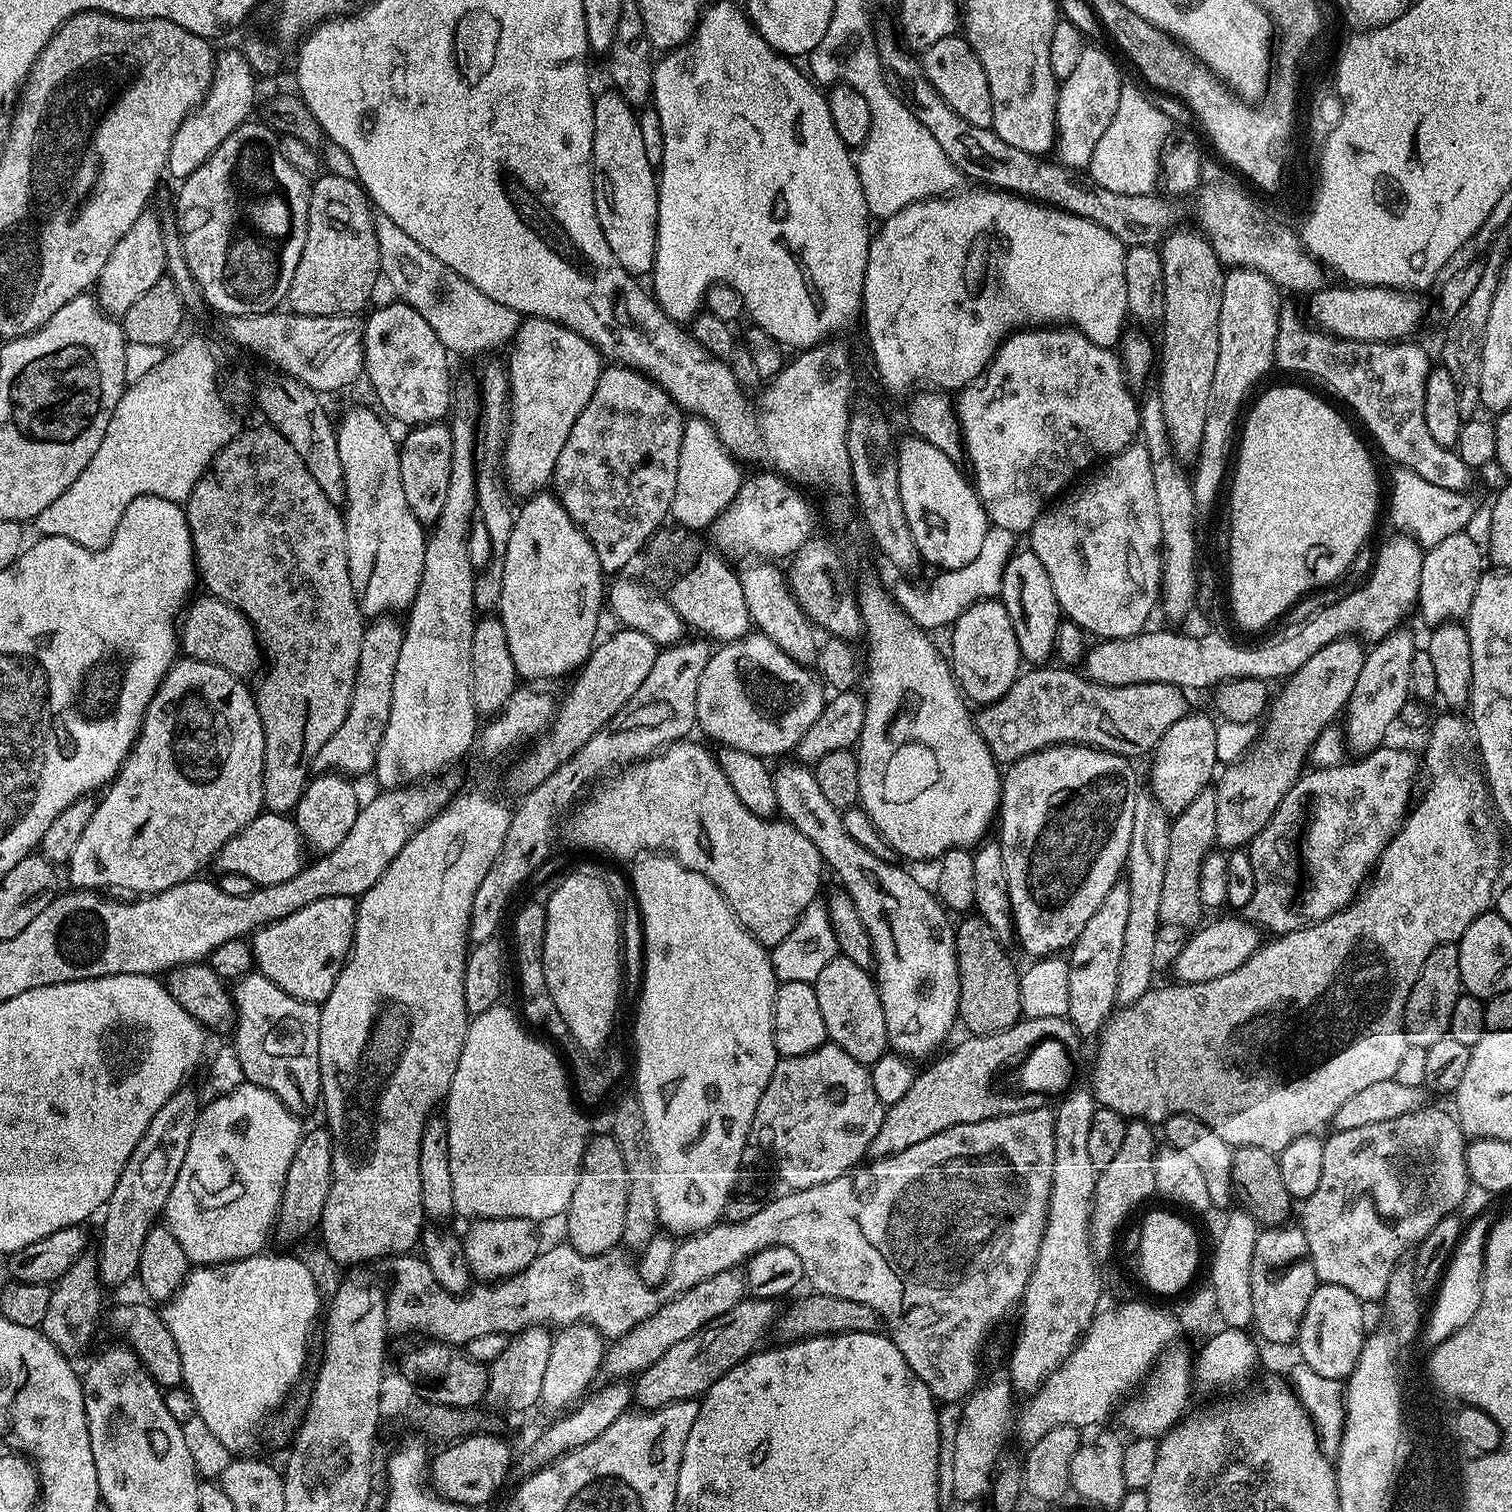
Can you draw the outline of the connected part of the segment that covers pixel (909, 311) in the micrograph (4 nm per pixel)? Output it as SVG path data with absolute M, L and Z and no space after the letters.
M987 186L973 187L973 192L957 191L947 196L933 196L930 200L919 200L898 214L887 217L880 228L880 233L871 237L866 262L866 278L864 279L864 303L862 305L862 321L864 332L868 335L868 348L872 351L872 360L876 363L876 372L884 383L884 388L894 395L900 396L911 390L915 384L931 386L936 390L959 390L972 380L977 380L992 360L992 355L1000 347L1000 343L1013 332L1025 326L1071 326L1081 332L1090 342L1103 348L1115 349L1120 337L1126 330L1124 320L1129 319L1126 302L1126 262L1124 253L1126 246L1110 230L1095 224L1073 212L1061 212L1031 198L1017 196L1010 192L997 190Z

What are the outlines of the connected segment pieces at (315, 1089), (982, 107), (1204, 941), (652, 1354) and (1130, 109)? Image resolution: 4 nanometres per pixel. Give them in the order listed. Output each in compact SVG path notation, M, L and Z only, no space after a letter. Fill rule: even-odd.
M253 970L246 976L235 981L231 989L232 1001L236 1004L236 1027L234 1029L235 1050L242 1050L242 1032L264 1034L262 1048L270 1048L274 1054L296 1056L296 1078L300 1082L302 1094L306 1100L304 1113L308 1114L321 1103L320 1095L320 1063L318 1062L318 1026L320 1025L320 1009L315 1004L294 998L286 994L270 978L266 978L258 970ZM264 1016L266 1018L266 1032L264 1032ZM268 1038L268 1046L266 1046Z
M957 34L934 42L922 53L922 63L926 78L942 94L944 101L951 106L966 122L979 128L992 127L992 99L990 82L986 82L986 70L974 54L963 35Z
M1228 916L1225 920L1212 920L1208 925L1197 927L1187 937L1181 953L1174 965L1175 979L1181 984L1201 984L1214 978L1222 978L1222 974L1230 974L1230 970L1238 970L1242 962L1246 962L1260 949L1262 943L1261 929L1250 920Z
M731 1270L722 1274L714 1274L714 1278L706 1278L706 1282L698 1282L690 1290L673 1296L664 1301L659 1310L650 1318L638 1322L629 1332L615 1337L605 1347L602 1372L608 1375L607 1379L612 1382L621 1378L628 1378L639 1374L645 1368L649 1368L674 1342L682 1342L682 1338L690 1338L702 1326L706 1326L714 1318L726 1314L735 1304L746 1296L746 1280L739 1271Z
M1128 83L1121 87L1118 110L1114 110L1114 119L1106 126L1106 134L1102 134L1098 146L1094 146L1094 158L1090 158L1086 169L1092 184L1112 190L1114 194L1147 196L1157 191L1162 180L1164 150L1174 125L1159 109L1157 101L1140 88Z

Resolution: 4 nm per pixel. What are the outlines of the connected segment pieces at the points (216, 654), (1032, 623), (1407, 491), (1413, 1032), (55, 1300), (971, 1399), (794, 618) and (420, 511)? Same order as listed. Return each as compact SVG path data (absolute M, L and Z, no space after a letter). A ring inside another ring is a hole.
M198 596L183 609L182 619L178 624L179 651L187 659L210 662L232 676L255 677L262 668L262 645L255 626L237 608L219 600L217 596Z
M1030 550L1013 552L1002 574L998 599L1006 606L1006 614L1010 614L1021 661L1032 666L1047 665L1054 656L1054 634L1058 632L1062 613L1058 598L1054 598L1054 586L1050 586L1050 574L1046 574L1046 566L1038 562L1038 554Z
M1397 467L1392 476L1392 524L1393 529L1407 534L1427 550L1438 546L1442 538L1450 538L1450 534L1465 531L1475 514L1476 508L1472 500L1464 492L1446 490L1442 486L1434 486L1434 482L1426 482L1426 478L1418 478L1409 468Z
M1456 944L1438 946L1426 958L1414 986L1410 990L1410 998L1404 1011L1404 1029L1408 1042L1414 1048L1429 1048L1438 1042L1438 1038L1448 1035L1450 1014L1454 1014L1454 1002L1462 994L1460 975L1458 974L1458 950Z
M79 1256L74 1266L70 1266L70 1270L66 1270L66 1274L62 1274L62 1278L51 1285L51 1289L50 1307L46 1309L46 1318L42 1318L39 1329L63 1356L77 1358L87 1350L96 1332L96 1319L100 1316L102 1285L100 1272L96 1268L96 1256Z
M1004 1379L989 1388L977 1387L963 1401L961 1422L954 1441L954 1496L957 1501L972 1502L980 1498L976 1496L983 1492L985 1495L1001 1459L1000 1447L1008 1436L1008 1423L1012 1420L1012 1396L1013 1389L1009 1381Z
M756 558L753 561L753 564L739 569L738 575L742 594L746 594L746 610L750 610L755 631L770 637L776 646L790 654L790 658L794 658L794 662L805 666L815 665L818 655L818 632L792 593L785 569L776 565L779 563L769 562L764 558Z
M447 423L421 424L413 427L405 440L399 441L402 491L414 518L425 526L435 525L446 503L446 482L450 482L450 430Z

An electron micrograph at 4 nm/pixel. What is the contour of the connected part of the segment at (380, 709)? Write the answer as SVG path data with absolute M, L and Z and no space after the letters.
M385 614L369 619L364 626L362 646L358 650L358 674L354 678L354 690L346 718L330 742L318 750L314 761L317 773L343 774L349 778L364 776L376 766L378 746L390 718L390 698L394 698L394 670L398 666L398 653L402 651L405 625L396 621L397 617Z

